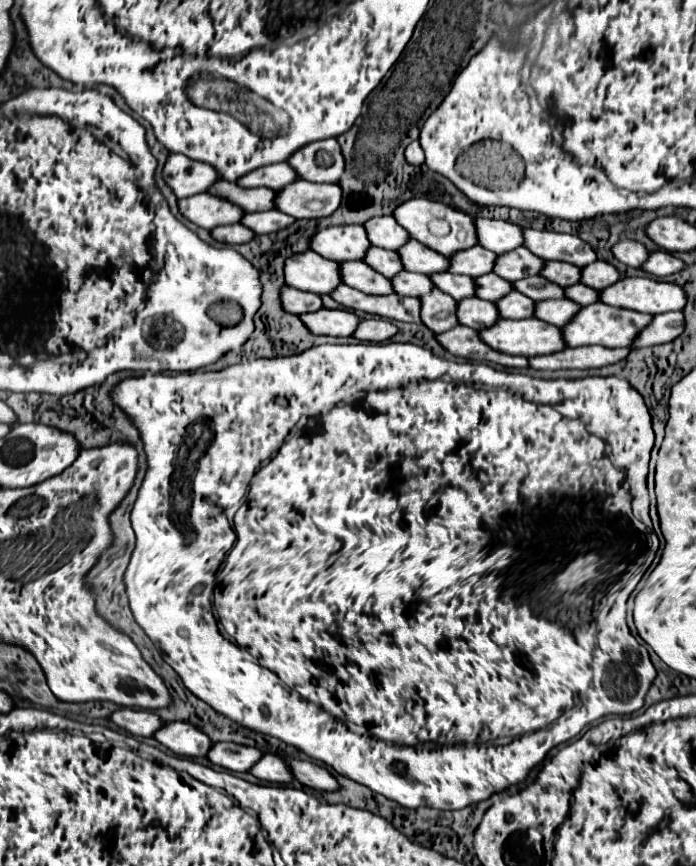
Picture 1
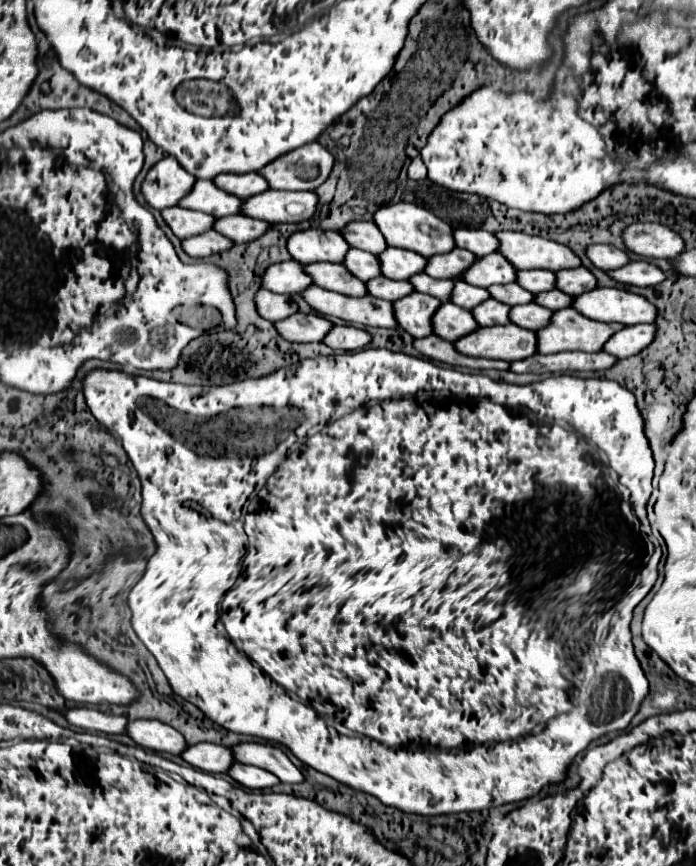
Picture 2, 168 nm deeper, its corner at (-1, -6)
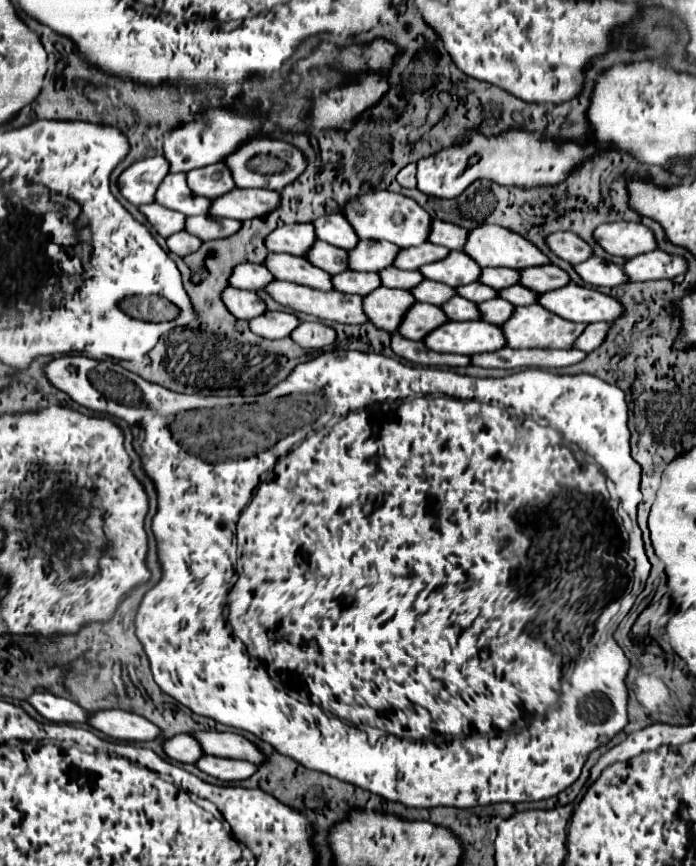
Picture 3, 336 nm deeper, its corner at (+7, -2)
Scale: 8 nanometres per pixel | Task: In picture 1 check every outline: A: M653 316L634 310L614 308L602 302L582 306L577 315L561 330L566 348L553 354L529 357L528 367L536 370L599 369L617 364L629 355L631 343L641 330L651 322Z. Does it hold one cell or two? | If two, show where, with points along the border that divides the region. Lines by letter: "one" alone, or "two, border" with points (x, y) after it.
A: two, border (566, 347), (597, 344), (606, 347), (625, 346), (629, 348)

